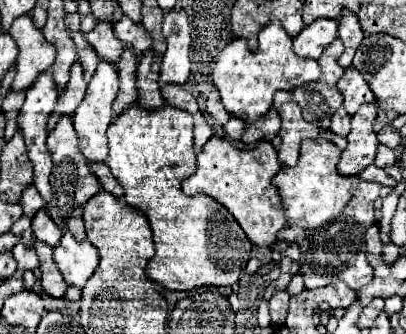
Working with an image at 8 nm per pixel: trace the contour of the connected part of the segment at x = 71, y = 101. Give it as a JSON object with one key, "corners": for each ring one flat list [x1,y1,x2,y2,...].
{"corners":[[75,61,71,65,71,79,57,99,55,113,57,115,71,115,79,107,79,103,83,101,85,89,87,89,87,83,83,79,83,67,81,67,79,61]]}

